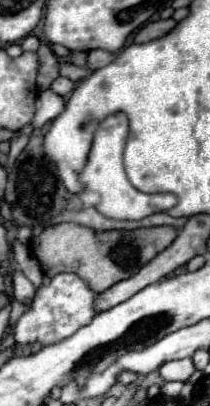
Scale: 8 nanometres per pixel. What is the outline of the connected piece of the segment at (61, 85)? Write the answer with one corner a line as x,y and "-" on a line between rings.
58,76
58,78
52,82
50,90
52,90
52,92
56,92
56,94
60,94
60,96
66,96
66,94
70,94
70,92
74,90
74,82
72,82
72,80
68,80
68,78

